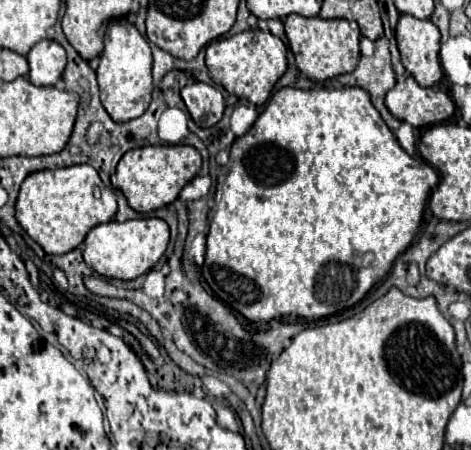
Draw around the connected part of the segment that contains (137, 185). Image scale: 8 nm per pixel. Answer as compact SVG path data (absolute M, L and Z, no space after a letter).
M148 145L140 149L130 149L124 153L116 167L116 187L124 193L128 205L134 211L148 213L176 201L182 187L198 175L200 165L202 157L190 145Z

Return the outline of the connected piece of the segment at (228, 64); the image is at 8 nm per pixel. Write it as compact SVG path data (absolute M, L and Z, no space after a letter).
M248 29L232 37L212 41L206 47L206 67L210 79L216 85L222 85L228 93L246 99L252 105L264 105L276 81L286 71L286 45L280 41L280 37L274 37L270 31Z

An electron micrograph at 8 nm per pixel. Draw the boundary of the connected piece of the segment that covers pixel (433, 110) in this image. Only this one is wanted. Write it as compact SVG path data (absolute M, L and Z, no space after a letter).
M414 77L400 79L386 95L388 111L410 123L412 127L426 127L446 121L454 113L452 99L438 87L420 87Z

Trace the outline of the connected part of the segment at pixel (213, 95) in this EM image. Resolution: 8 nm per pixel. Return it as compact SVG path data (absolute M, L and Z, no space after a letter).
M190 83L182 89L182 99L198 127L212 127L222 119L224 97L214 85Z

